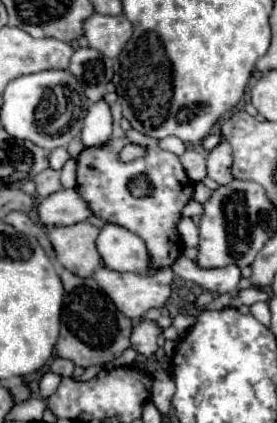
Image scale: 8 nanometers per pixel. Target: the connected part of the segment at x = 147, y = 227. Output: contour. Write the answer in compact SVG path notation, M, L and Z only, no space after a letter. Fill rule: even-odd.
M115 93L105 95L105 101L109 103L111 113L113 113L113 137L109 143L101 145L101 147L87 147L81 151L81 155L77 159L77 191L83 197L83 201L87 201L93 215L97 215L99 219L103 219L107 223L115 223L115 225L129 229L131 233L139 235L147 243L153 269L171 267L173 261L183 253L183 243L181 243L175 227L181 217L181 209L193 197L193 181L185 175L185 169L181 167L177 155L157 147L157 139L149 139L149 143L143 143L141 141L143 135L139 135L135 129L123 131L119 127L121 103ZM129 143L141 145L145 149L145 155L141 157L141 161L121 163L117 159L119 149L123 149ZM135 175L149 177L149 181L153 183L153 195L137 199L129 193L127 183Z

